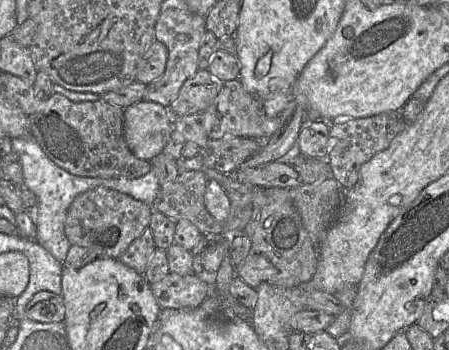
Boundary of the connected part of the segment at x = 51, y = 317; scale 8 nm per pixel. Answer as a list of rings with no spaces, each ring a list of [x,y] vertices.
[[[50,291],[37,292],[27,304],[25,316],[41,323],[62,322],[65,318],[62,296]]]

